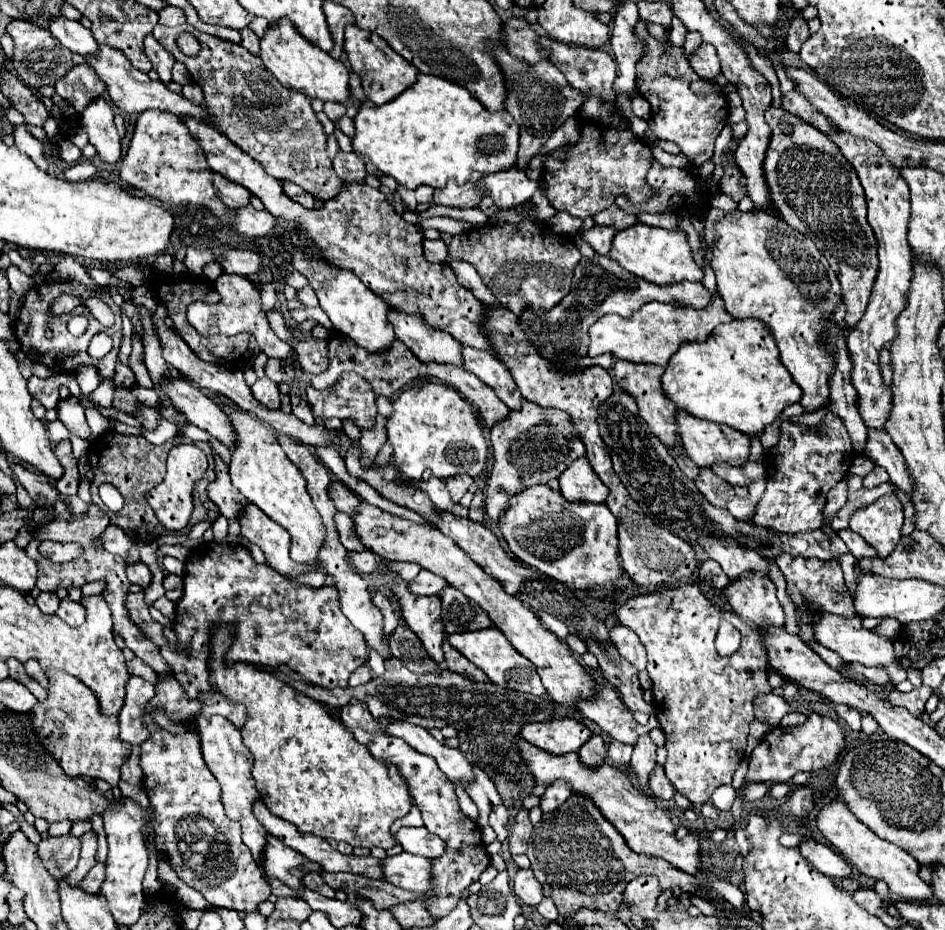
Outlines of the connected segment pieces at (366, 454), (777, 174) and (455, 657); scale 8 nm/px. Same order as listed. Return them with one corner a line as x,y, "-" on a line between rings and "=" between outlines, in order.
378,416
376,426
372,430
362,430
360,448
362,448
362,468
370,468
378,450
386,444
386,430
384,430
386,418
=
768,108
766,122
772,128
772,136
762,168
766,168
766,184
770,184
770,196
774,196
774,208
778,208
778,218
782,218
794,230
802,232
806,238
810,238
816,248
826,256
842,286
842,302
848,310
844,320
850,328
854,328
866,310
870,288
878,270
876,238
866,220
866,198
858,174
854,172
854,168
850,168
850,164
846,164
846,158
842,156
842,152
838,152
838,146
802,118
782,108
=
444,638
444,658
446,658
446,668
448,670
454,670
454,672
460,672
464,676
470,676
470,678
478,678
478,680
486,680
486,674
476,668
474,664
470,664
458,650
452,648
452,644
448,642
448,638

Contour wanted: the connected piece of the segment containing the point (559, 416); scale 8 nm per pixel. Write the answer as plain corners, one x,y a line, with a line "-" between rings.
524,400
518,412
498,422
490,430
490,446
494,454
492,474
486,488
486,514
492,522
498,522
498,516
506,510
510,496
522,492
524,488
546,484
552,478
558,478
574,460
586,454
584,444
580,442
570,416
558,408
542,408

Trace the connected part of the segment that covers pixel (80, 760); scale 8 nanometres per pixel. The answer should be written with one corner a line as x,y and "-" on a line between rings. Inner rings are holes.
44,670
48,678
48,700
46,706
38,704
28,712
34,724
34,734
42,740
42,746
54,756
68,776
82,778
102,778
112,788
120,780
120,766
130,756
130,744
122,742
118,736
118,716
106,716
100,710
98,698
82,680
58,670

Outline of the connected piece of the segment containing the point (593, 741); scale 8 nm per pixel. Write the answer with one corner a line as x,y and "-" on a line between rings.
592,736
580,750
580,760
586,764
586,766
598,766
604,762
604,756
606,756
606,746
604,746
604,740
602,736

